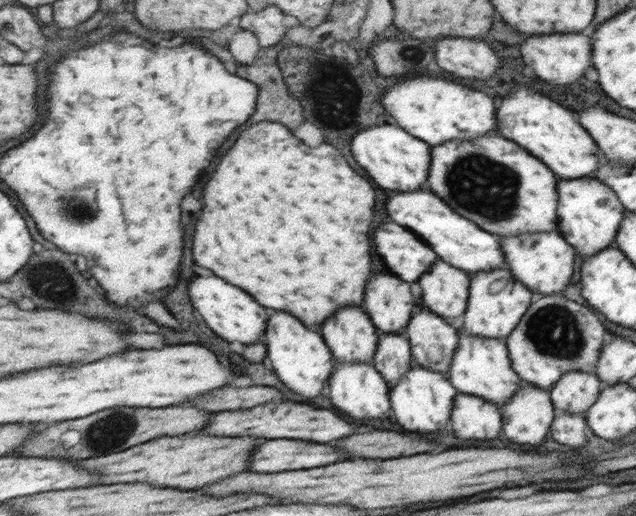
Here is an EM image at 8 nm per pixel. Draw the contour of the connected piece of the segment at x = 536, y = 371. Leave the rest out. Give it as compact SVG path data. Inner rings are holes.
M563 295L536 296L531 305L532 312L524 316L524 324L515 328L505 340L511 363L519 376L529 384L549 390L567 372L595 373L608 332L594 310L588 312L586 306Z

